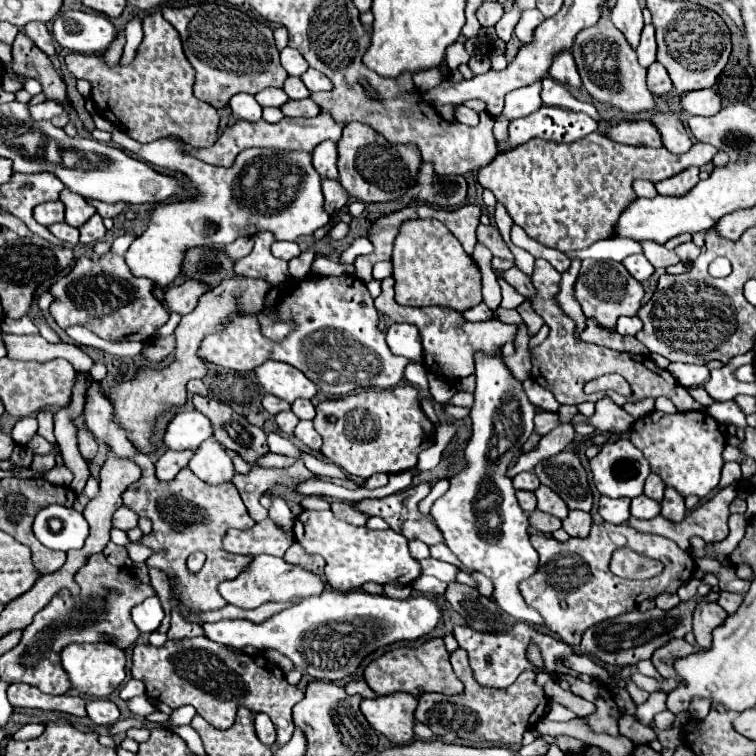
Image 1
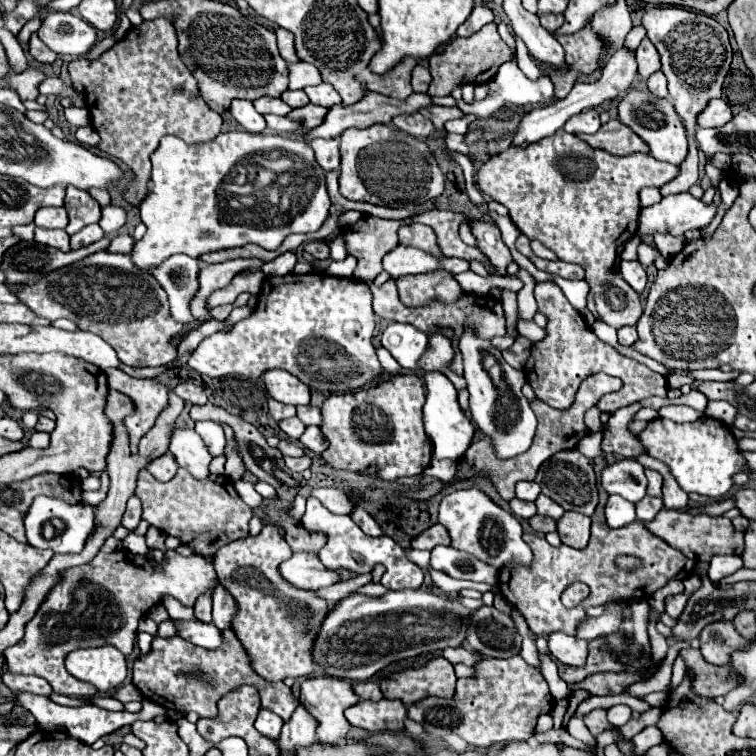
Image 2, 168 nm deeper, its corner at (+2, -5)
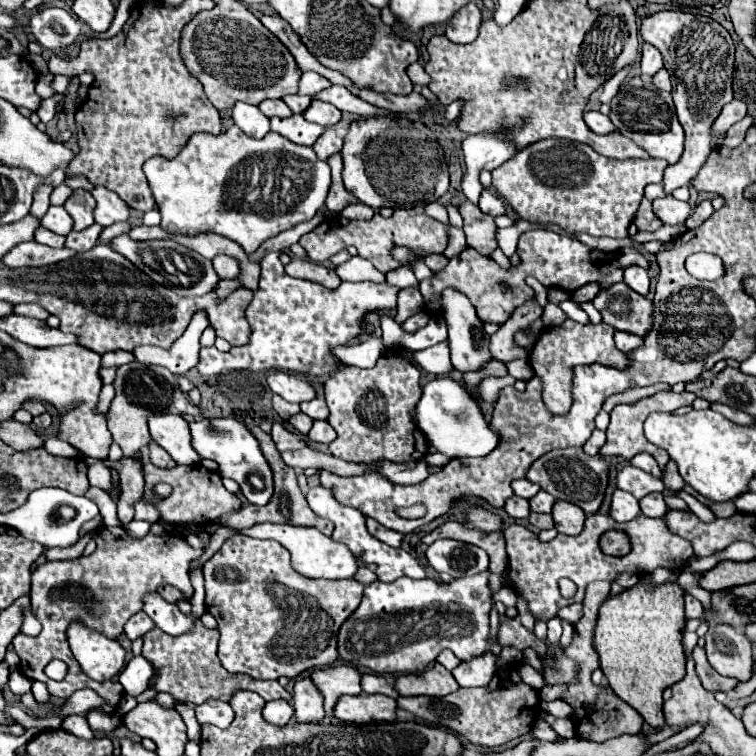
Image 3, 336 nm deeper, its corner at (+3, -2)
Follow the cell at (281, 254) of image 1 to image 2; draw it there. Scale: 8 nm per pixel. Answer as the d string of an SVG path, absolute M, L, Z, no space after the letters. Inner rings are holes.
M284 252L284 254L280 254L278 258L274 258L272 262L266 262L260 270L266 274L266 276L276 276L276 274L288 274L288 272L292 272L292 268L294 268L294 264L296 264L296 256L294 256L294 252Z

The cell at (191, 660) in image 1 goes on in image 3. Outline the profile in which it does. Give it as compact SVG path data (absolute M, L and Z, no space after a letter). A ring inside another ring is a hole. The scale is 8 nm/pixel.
M197 621L191 633L179 637L161 633L161 629L151 629L145 635L143 655L157 667L157 673L151 677L151 685L155 687L155 691L171 693L175 701L193 703L193 705L201 705L209 699L229 701L231 693L237 689L249 689L261 693L265 701L273 701L273 699L291 701L291 693L285 687L281 687L279 681L257 681L249 675L229 673L227 669L223 669L217 657L217 643L219 643L219 629L205 629L201 621Z

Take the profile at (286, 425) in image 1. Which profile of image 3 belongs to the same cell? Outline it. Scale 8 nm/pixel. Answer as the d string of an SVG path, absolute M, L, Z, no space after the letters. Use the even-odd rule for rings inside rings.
M297 413L297 415L293 415L293 417L289 417L289 421L287 421L297 433L301 433L301 435L307 435L309 433L309 429L311 429L311 425L313 425L313 419L311 417L307 417L305 413Z

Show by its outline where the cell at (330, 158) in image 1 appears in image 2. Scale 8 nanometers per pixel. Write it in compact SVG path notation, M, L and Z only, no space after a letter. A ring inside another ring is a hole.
M314 138L314 140L310 142L310 146L312 146L314 152L316 152L318 164L320 164L326 172L336 170L336 168L340 166L340 152L338 152L340 138L330 138L330 140Z

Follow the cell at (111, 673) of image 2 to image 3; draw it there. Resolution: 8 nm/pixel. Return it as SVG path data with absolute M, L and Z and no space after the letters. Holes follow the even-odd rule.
M73 623L67 631L67 637L73 657L87 677L95 681L107 681L123 671L125 651L117 641L107 639L105 635L81 623Z

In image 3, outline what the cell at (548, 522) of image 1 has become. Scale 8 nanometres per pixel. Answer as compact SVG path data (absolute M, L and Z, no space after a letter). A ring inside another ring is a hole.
M531 513L529 515L529 523L537 529L551 529L553 527L553 519L551 515L545 515L545 513Z

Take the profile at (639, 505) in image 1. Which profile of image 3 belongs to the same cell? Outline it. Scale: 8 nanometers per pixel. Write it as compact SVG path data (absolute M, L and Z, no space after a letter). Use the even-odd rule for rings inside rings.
M649 493L639 501L639 505L641 505L641 513L647 517L663 517L667 513L663 493Z

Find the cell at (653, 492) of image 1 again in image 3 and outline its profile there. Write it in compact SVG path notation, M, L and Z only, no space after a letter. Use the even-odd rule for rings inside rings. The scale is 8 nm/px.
M647 453L635 455L635 457L631 459L631 465L633 465L633 467L639 467L639 469L643 469L643 471L647 471L647 473L653 475L653 477L661 477L661 469L659 469L657 461L655 461L653 457L649 457Z

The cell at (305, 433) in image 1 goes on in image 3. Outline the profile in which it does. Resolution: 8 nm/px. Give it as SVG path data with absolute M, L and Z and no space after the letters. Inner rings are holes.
M313 421L313 427L311 431L307 433L307 437L315 443L325 443L329 445L333 439L335 439L335 431L333 427L327 423L327 421Z

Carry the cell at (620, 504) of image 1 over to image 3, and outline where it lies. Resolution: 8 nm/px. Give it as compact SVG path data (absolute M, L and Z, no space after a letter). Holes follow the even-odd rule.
M619 489L613 493L613 501L611 501L611 511L609 511L609 515L611 515L617 523L631 521L631 519L635 519L639 513L641 513L639 501L637 501L631 493L619 491Z

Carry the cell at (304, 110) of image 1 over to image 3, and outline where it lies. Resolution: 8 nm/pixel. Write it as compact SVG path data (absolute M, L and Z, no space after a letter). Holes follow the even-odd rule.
M313 99L311 105L309 105L309 109L305 109L303 117L307 121L311 121L311 123L327 127L327 125L333 125L333 123L337 123L341 119L341 111L337 107L333 107L333 105L329 105L329 103Z

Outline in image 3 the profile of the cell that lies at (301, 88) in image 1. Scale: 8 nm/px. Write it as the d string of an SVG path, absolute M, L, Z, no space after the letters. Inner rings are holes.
M289 95L289 97L283 97L283 101L289 105L289 109L293 113L303 113L309 107L311 97L305 97L305 95Z

